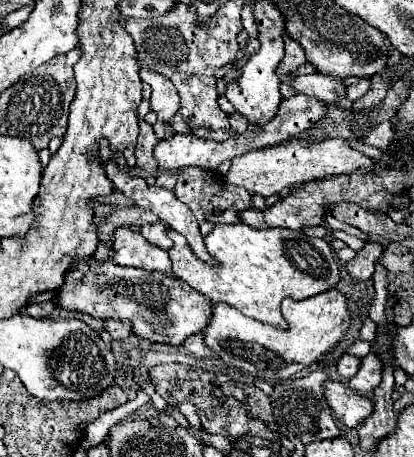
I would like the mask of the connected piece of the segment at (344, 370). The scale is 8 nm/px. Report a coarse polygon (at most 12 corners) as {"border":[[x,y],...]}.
{"border":[[344,354],[338,374],[350,380],[360,368],[360,358]]}

